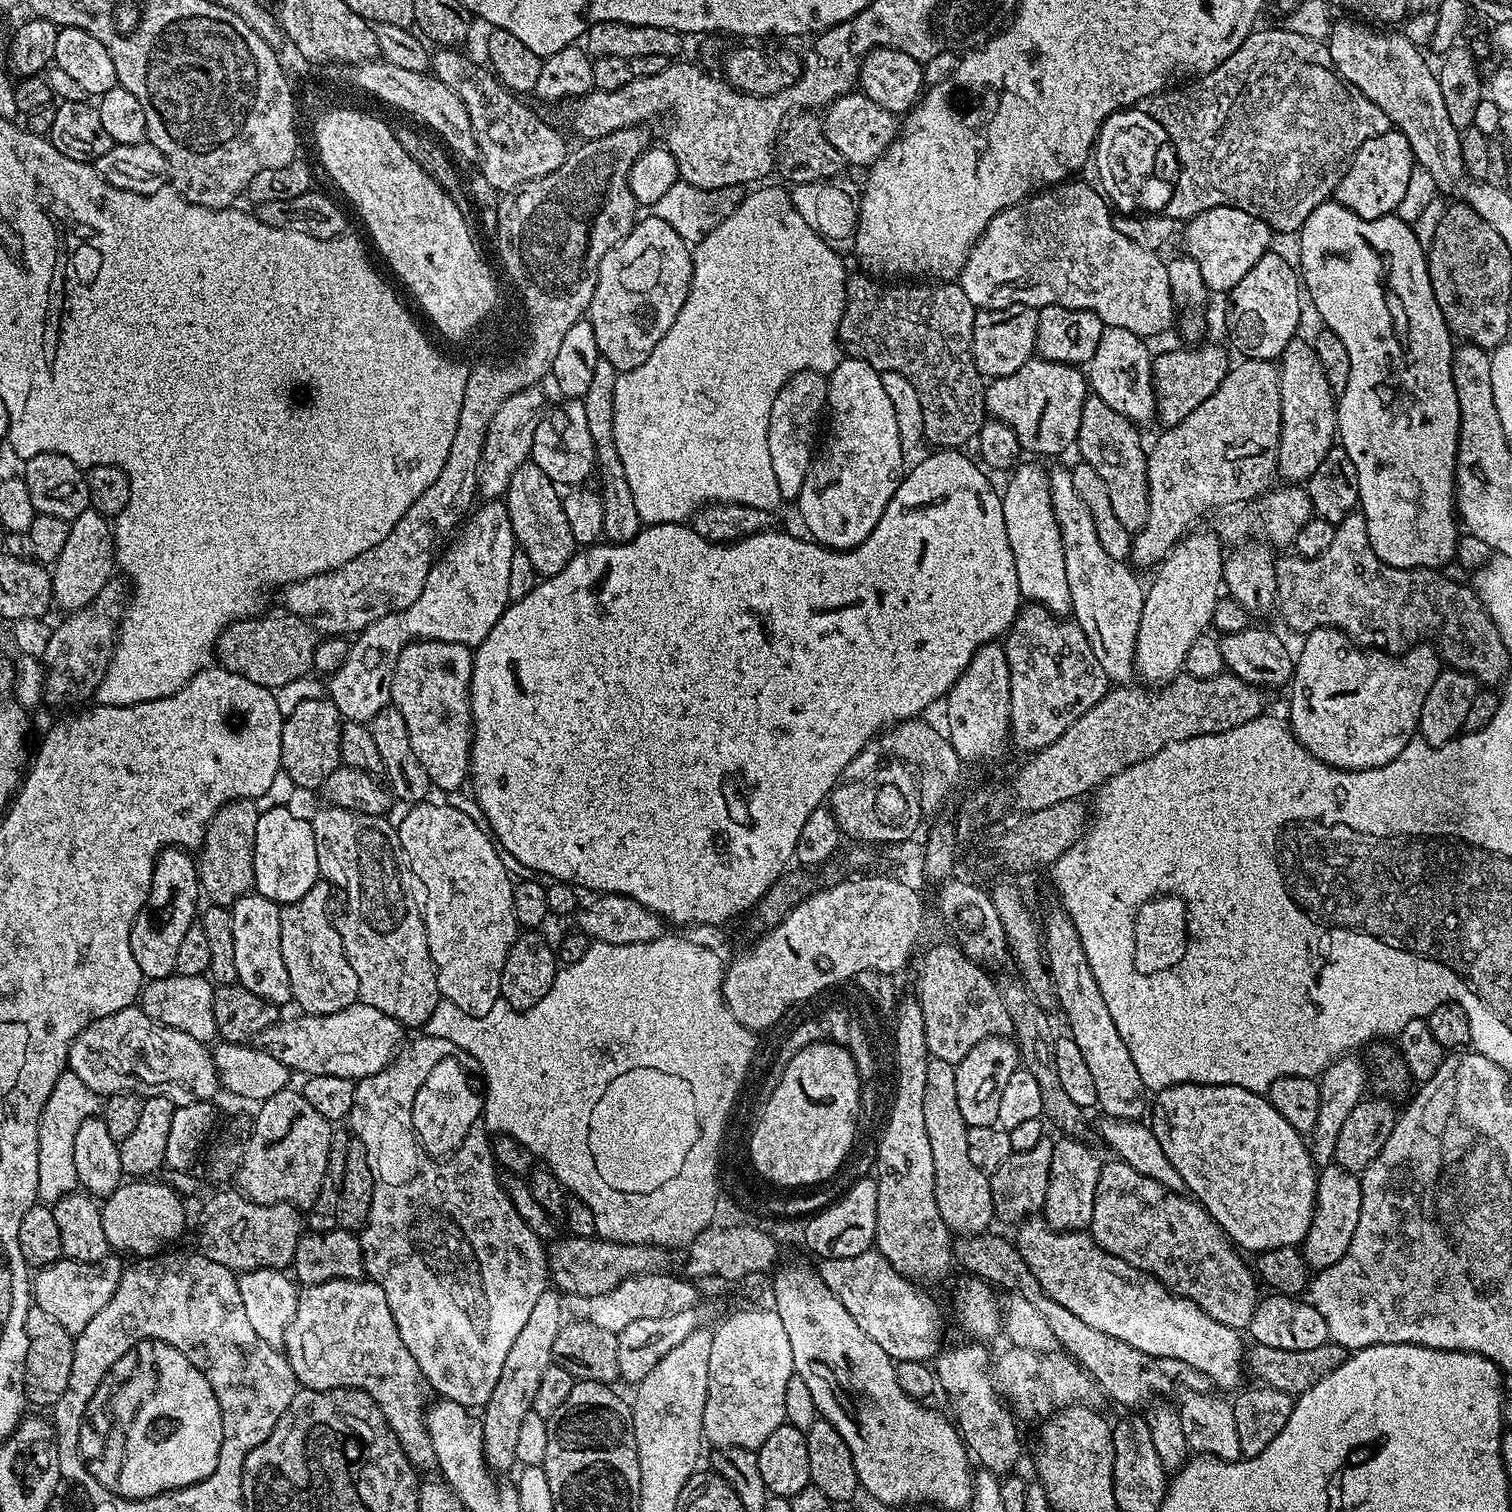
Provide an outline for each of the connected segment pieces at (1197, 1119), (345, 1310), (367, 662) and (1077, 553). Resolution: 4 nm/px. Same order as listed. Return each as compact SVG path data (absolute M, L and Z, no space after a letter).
M1172 1084L1169 1088L1159 1089L1155 1093L1156 1101L1151 1101L1150 1127L1166 1158L1173 1164L1174 1169L1182 1176L1187 1191L1198 1201L1200 1207L1206 1209L1216 1221L1217 1226L1224 1231L1224 1235L1232 1241L1233 1245L1239 1246L1245 1253L1259 1254L1269 1252L1272 1248L1291 1248L1303 1245L1306 1238L1306 1230L1310 1230L1312 1211L1316 1209L1316 1178L1318 1175L1317 1165L1312 1159L1312 1153L1305 1137L1274 1110L1274 1106L1259 1092L1251 1092L1237 1084Z
M369 1278L358 1280L327 1280L321 1284L309 1284L296 1297L296 1313L284 1330L283 1351L292 1363L296 1383L310 1390L334 1390L335 1388L357 1388L364 1392L386 1418L390 1430L398 1438L402 1450L413 1468L433 1467L436 1455L430 1442L426 1423L424 1390L426 1381L416 1364L413 1354L402 1342L394 1314L382 1286Z
M500 498L481 503L463 521L455 539L441 551L426 578L426 586L422 586L422 594L418 594L418 602L414 602L414 606L410 606L406 610L395 612L378 622L374 622L359 633L351 641L343 666L327 677L327 695L332 703L338 706L341 717L354 724L368 724L383 708L391 705L394 666L398 662L398 654L402 654L402 650L409 642L413 640L441 640L442 642L454 642L469 646L481 644L486 638L486 634L490 634L490 630L494 630L494 622L498 622L498 618L502 618L504 609L510 603L508 599L510 594L510 558L516 547L518 545L516 536L512 532L507 503Z
M1067 467L1051 469L1048 472L1048 485L1064 547L1071 615L1076 618L1092 616L1091 631L1102 670L1106 670L1113 685L1127 685L1131 681L1128 679L1136 672L1136 639L1142 622L1145 589L1142 584L1140 588L1136 581L1137 573L1125 561L1110 558L1110 554L1102 550L1102 542L1098 542L1098 534L1094 530L1094 518L1090 510L1086 510L1082 498L1078 498L1078 490L1074 490L1071 471Z

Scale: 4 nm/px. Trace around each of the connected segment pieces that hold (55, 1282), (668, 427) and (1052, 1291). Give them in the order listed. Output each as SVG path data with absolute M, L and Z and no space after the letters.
M109 1254L93 1264L79 1264L67 1258L47 1264L35 1273L30 1284L30 1296L35 1307L50 1314L54 1322L62 1325L62 1330L73 1334L81 1332L89 1325L90 1318L94 1318L94 1314L98 1314L98 1310L102 1310L102 1306L114 1298L114 1290L118 1290L118 1282L125 1269L119 1259L119 1255Z
M766 186L753 189L735 210L729 220L724 220L700 245L695 245L692 254L692 288L688 291L686 302L670 330L666 330L666 338L654 346L650 358L629 372L621 372L616 377L614 386L614 446L618 450L618 458L622 458L622 466L626 470L626 482L634 494L634 507L638 509L641 525L683 524L691 521L698 506L709 502L721 504L745 504L761 508L767 512L776 510L782 504L778 482L774 479L774 465L770 462L770 410L774 406L774 398L778 398L778 390L786 386L786 382L794 374L805 371L818 371L831 375L842 359L842 346L839 342L841 319L844 317L847 301L847 277L839 251L826 243L814 230L810 229L802 214L792 207L791 193L784 187Z
M1029 1218L1019 1225L1020 1233L1014 1236L1016 1249L1020 1251L1027 1266L1033 1271L1035 1278L1041 1283L1042 1290L1058 1306L1066 1306L1082 1322L1094 1326L1094 1330L1102 1330L1102 1334L1110 1334L1110 1338L1118 1338L1126 1342L1126 1346L1134 1346L1134 1350L1142 1350L1151 1356L1176 1358L1194 1370L1206 1374L1213 1385L1220 1388L1241 1387L1240 1379L1246 1376L1246 1344L1240 1341L1241 1333L1230 1326L1222 1326L1222 1322L1214 1322L1194 1302L1169 1292L1157 1277L1138 1270L1122 1258L1111 1256L1104 1248L1100 1248L1087 1231L1055 1232L1040 1218Z

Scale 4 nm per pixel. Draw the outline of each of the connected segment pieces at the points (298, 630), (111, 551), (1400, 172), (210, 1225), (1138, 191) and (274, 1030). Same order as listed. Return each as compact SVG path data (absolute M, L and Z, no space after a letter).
M261 615L227 624L216 639L214 649L215 659L224 663L221 664L223 671L236 672L269 690L280 689L295 679L307 677L313 671L312 655L318 643L317 633L299 616L283 615Z
M89 510L78 514L78 518L70 523L70 534L62 554L58 554L56 563L50 568L55 607L64 608L65 613L86 607L100 593L102 586L113 579L117 568L113 525L98 512Z
M1390 130L1386 134L1370 138L1362 142L1356 155L1351 157L1350 163L1337 179L1334 185L1335 203L1358 214L1363 220L1393 215L1398 202L1402 202L1402 194L1406 194L1413 167L1412 147L1403 132Z
M220 1190L204 1204L199 1251L237 1273L249 1272L251 1268L287 1269L302 1235L302 1216L296 1213L297 1205L259 1204L239 1191L224 1191L228 1190Z
M1142 108L1121 109L1108 116L1096 138L1092 166L1095 166L1098 172L1101 184L1099 187L1103 195L1122 212L1137 209L1134 208L1136 206L1143 206L1143 211L1152 214L1163 211L1176 188L1179 176L1179 160L1171 136L1157 117L1151 117L1142 111Z
M355 1003L325 1016L297 1015L297 1020L281 1019L262 1030L255 1038L255 1047L260 1048L270 1058L278 1058L293 1073L304 1072L305 1077L318 1074L334 1074L347 1080L361 1080L364 1076L376 1076L383 1068L387 1068L398 1055L396 1047L403 1038L405 1029L394 1018L382 1014L382 1010L374 1010L369 1004Z

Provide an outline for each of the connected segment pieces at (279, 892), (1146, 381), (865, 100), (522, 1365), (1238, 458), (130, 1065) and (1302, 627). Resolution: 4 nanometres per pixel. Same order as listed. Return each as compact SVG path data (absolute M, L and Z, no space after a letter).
M285 806L260 813L258 834L254 834L255 891L281 906L298 902L298 898L321 879L311 819L304 817L303 820L292 810Z
M1105 327L1102 342L1098 342L1094 358L1086 365L1086 379L1091 391L1137 426L1144 426L1156 414L1156 395L1152 389L1154 356L1148 353L1144 344L1147 343L1130 330Z
M859 90L840 96L822 112L822 123L827 141L849 165L869 167L884 153L899 135L899 121L878 102L874 102Z
M556 1290L545 1291L531 1311L526 1326L519 1331L510 1354L502 1365L494 1392L490 1394L488 1403L482 1408L484 1425L484 1458L491 1469L508 1468L517 1463L515 1447L519 1442L519 1431L528 1412L532 1411L532 1403L538 1394L538 1382L542 1380L543 1371L553 1364L552 1351L554 1338L558 1338L558 1330L566 1316L566 1304L561 1293Z
M1247 358L1239 361L1241 364L1233 363L1229 367L1228 373L1224 375L1224 380L1218 386L1218 390L1214 390L1214 394L1210 394L1210 398L1206 398L1206 402L1202 402L1202 406L1197 406L1195 410L1190 410L1190 414L1186 414L1186 418L1182 418L1182 422L1178 422L1172 428L1164 428L1161 436L1157 438L1156 445L1151 445L1148 457L1148 513L1146 514L1146 526L1142 526L1135 532L1132 537L1132 554L1131 563L1137 569L1149 568L1155 569L1161 560L1168 557L1168 551L1182 539L1186 533L1193 527L1192 524L1196 518L1207 508L1212 508L1215 504L1228 504L1224 506L1239 506L1245 500L1253 499L1262 493L1265 493L1271 482L1272 476L1277 475L1276 471L1276 451L1280 445L1280 423L1282 422L1282 398L1280 397L1280 369L1271 360L1250 360Z
M138 1006L118 1010L106 1018L96 1020L80 1031L78 1038L72 1043L72 1049L68 1055L68 1068L76 1072L78 1078L89 1079L88 1059L91 1058L92 1052L101 1052L108 1059L108 1064L114 1071L121 1072L124 1076L133 1076L134 1079L141 1080L144 1084L153 1084L156 1087L153 1089L156 1090L177 1088L184 1098L211 1101L212 1095L216 1092L216 1084L218 1088L216 1063L212 1060L211 1051L201 1041L190 1038L190 1034L182 1034L178 1030L154 1022Z
M1357 510L1340 523L1334 542L1318 558L1307 560L1305 556L1289 554L1276 560L1278 609L1284 615L1285 626L1299 634L1313 632L1315 628L1339 628L1345 634L1373 632L1376 636L1389 636L1392 640L1401 640L1404 646L1412 646L1429 632L1432 636L1440 636L1441 642L1452 648L1452 652L1445 651L1442 656L1449 669L1475 677L1484 686L1499 685L1505 679L1510 660L1502 634L1498 634L1498 626L1484 609L1475 588L1467 583L1459 584L1444 574L1434 568L1395 568L1382 562L1370 546L1364 513Z

